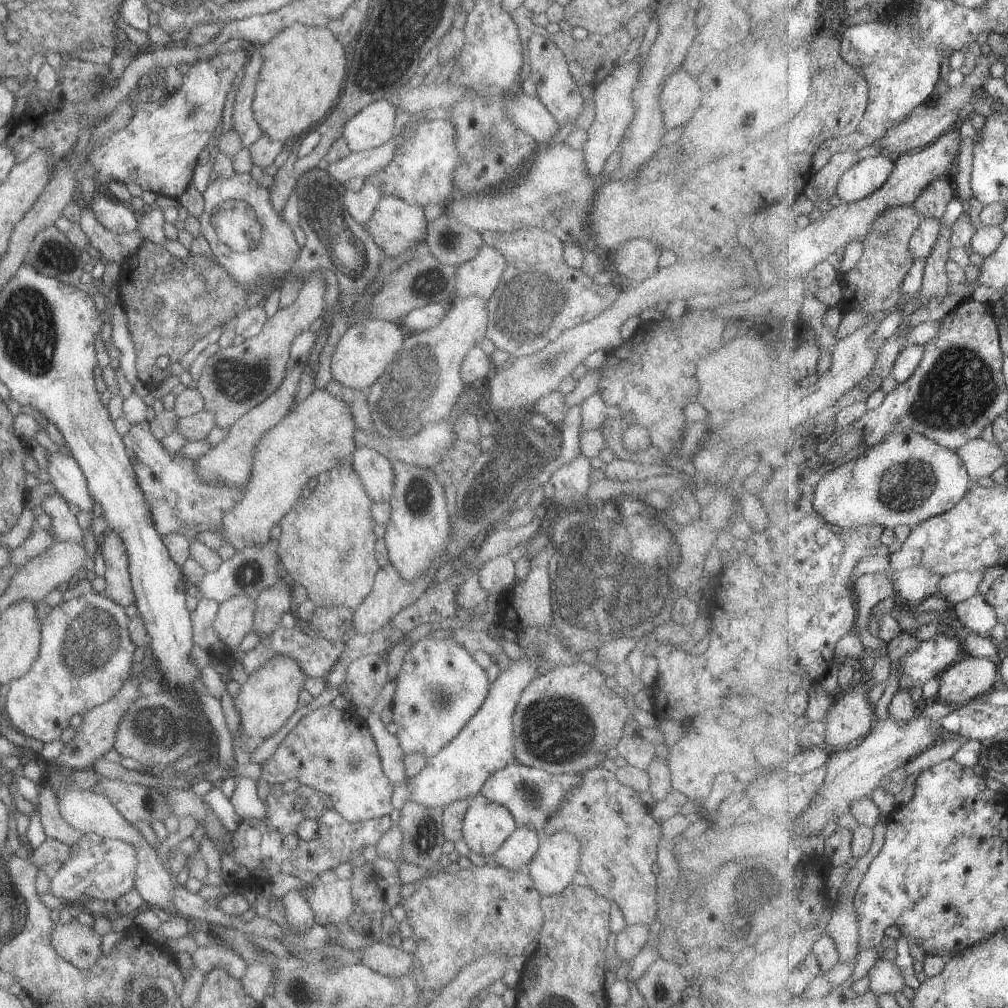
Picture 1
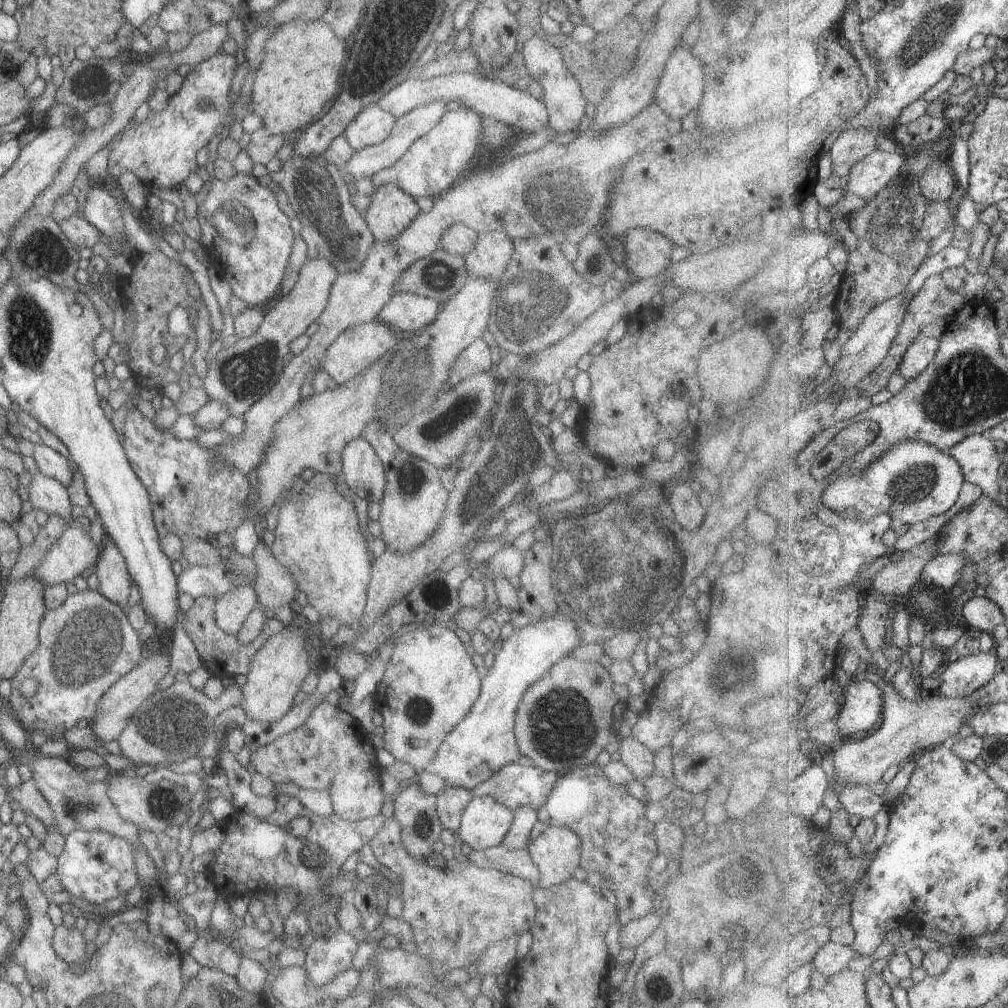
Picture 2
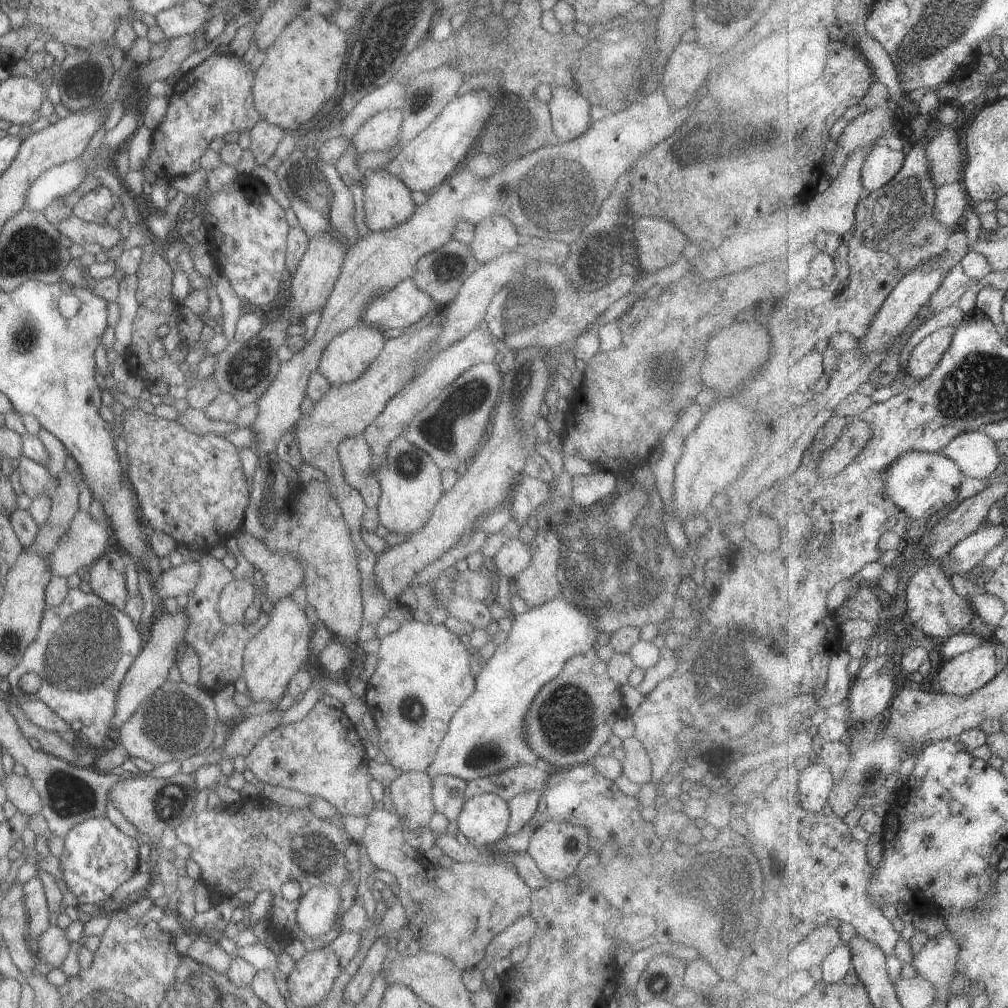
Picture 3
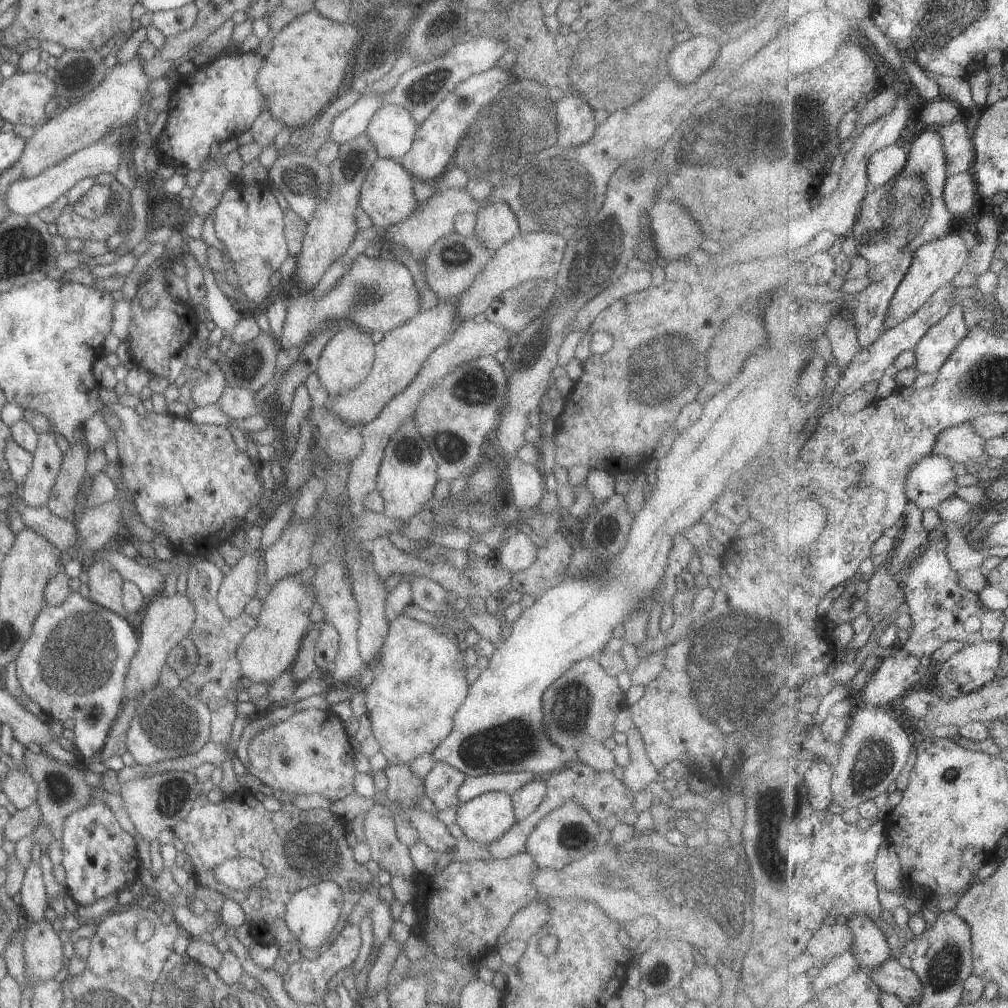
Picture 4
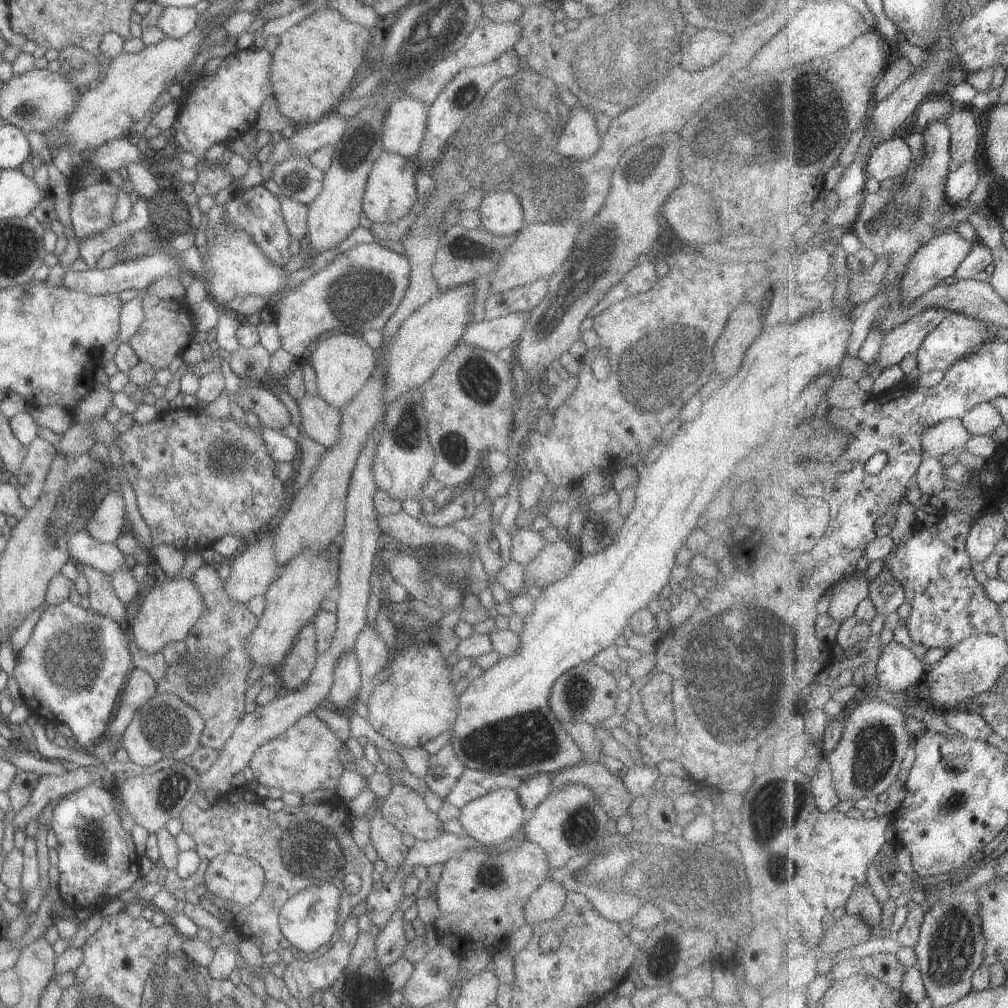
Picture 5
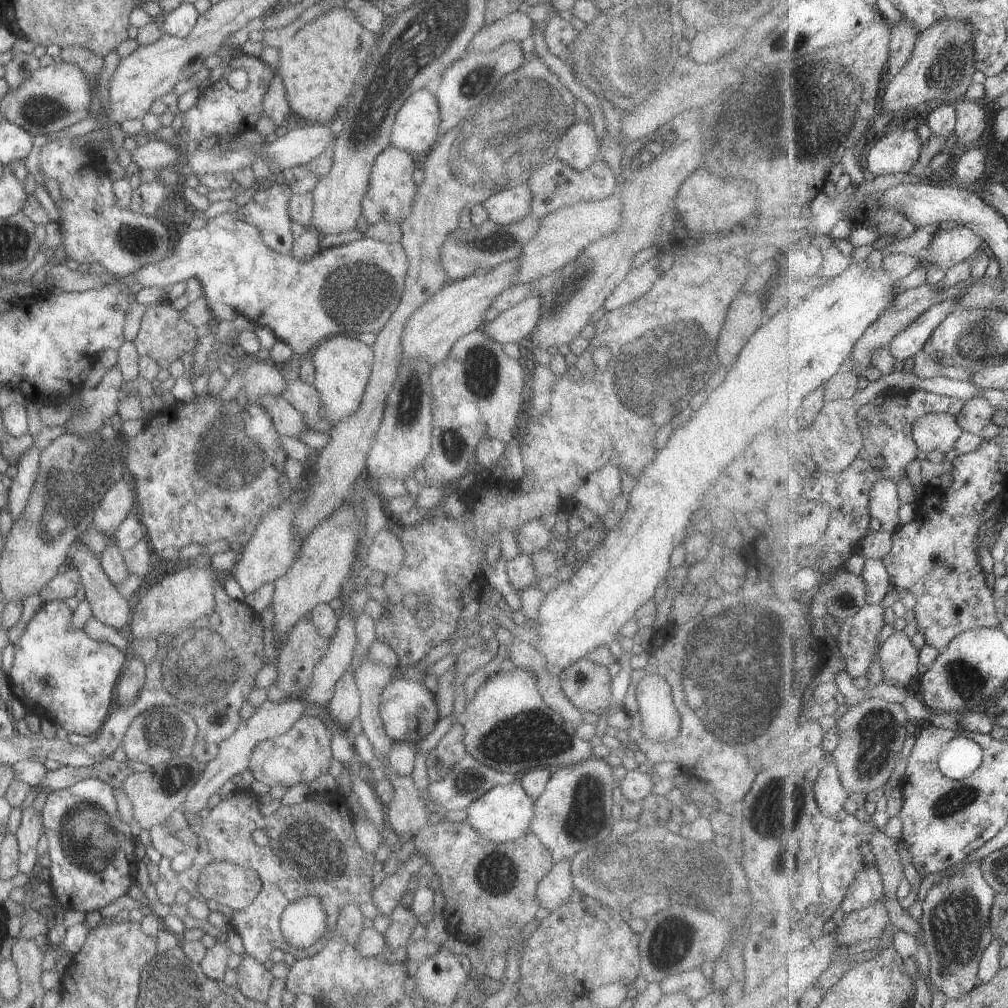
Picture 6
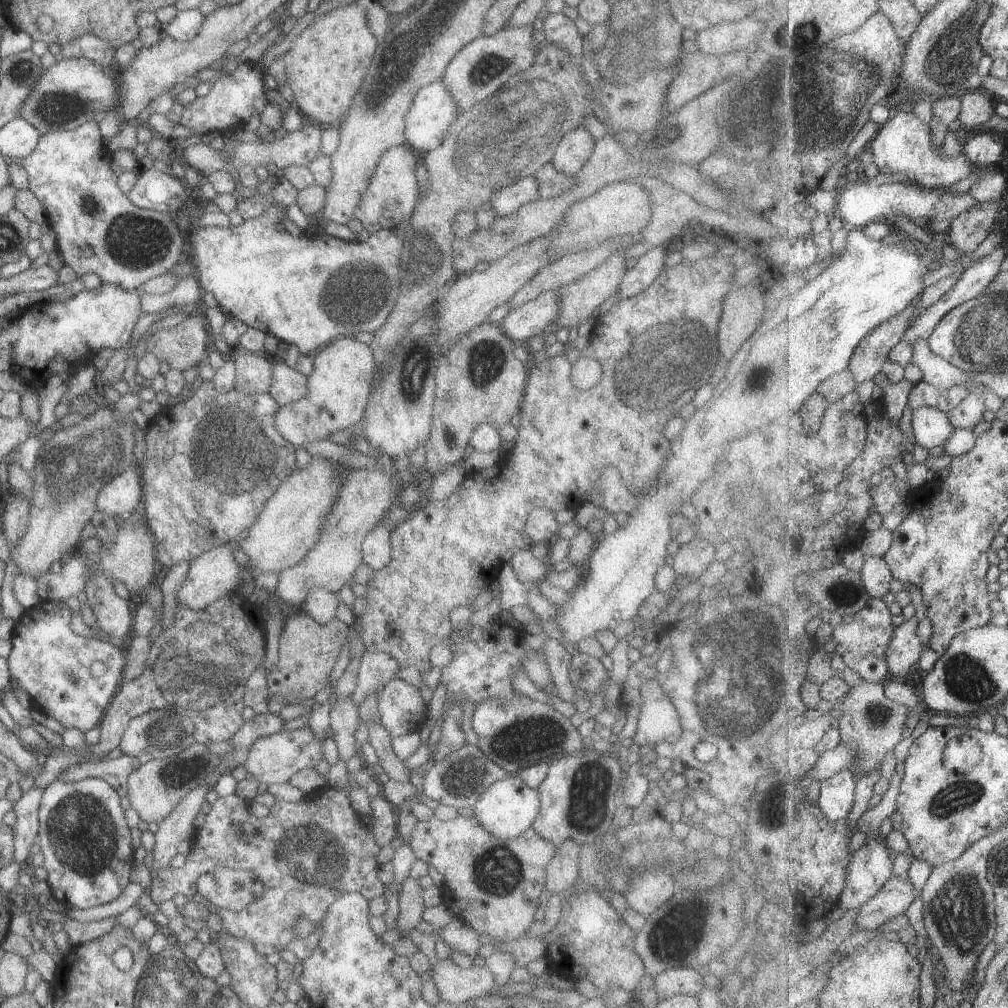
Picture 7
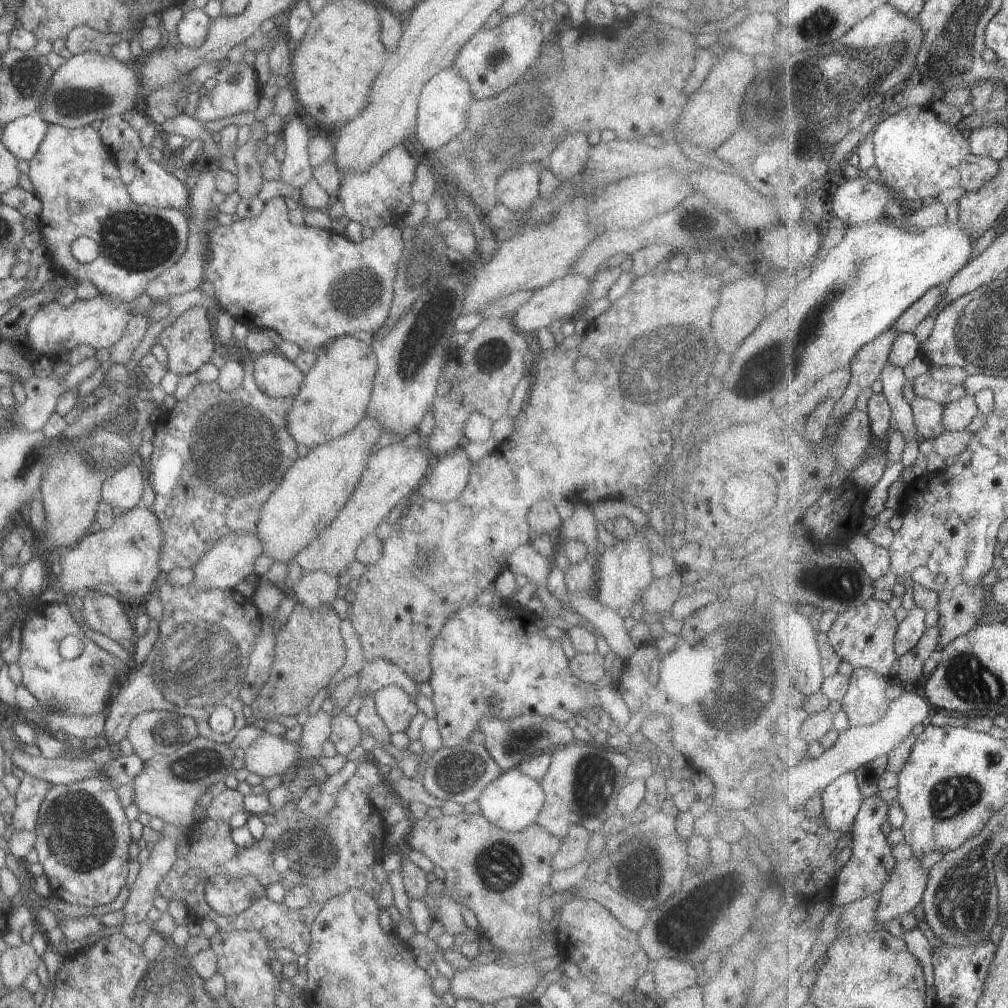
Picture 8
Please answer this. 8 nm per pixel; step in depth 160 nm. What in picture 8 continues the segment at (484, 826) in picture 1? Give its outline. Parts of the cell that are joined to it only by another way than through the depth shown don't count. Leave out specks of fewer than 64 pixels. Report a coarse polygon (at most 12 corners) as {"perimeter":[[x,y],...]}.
{"perimeter":[[514,767],[489,782],[478,814],[506,832],[535,823],[537,780]]}

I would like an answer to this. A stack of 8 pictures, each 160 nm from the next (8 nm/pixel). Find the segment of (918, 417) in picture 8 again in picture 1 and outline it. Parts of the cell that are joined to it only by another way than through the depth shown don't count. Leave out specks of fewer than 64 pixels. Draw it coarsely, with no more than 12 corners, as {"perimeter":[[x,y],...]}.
{"perimeter":[[981,437],[962,444],[973,482],[991,476],[1005,454],[999,443]]}

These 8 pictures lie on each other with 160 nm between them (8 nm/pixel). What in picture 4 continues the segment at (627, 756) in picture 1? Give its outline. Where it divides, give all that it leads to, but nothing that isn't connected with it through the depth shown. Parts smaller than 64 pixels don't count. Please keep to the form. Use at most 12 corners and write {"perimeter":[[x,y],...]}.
{"perimeter":[[639,731],[627,732],[629,762],[621,782],[634,792],[648,788],[658,771]]}

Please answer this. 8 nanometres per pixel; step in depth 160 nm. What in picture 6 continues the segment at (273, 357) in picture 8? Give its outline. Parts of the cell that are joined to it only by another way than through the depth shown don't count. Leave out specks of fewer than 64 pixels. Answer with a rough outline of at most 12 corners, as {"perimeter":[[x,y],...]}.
{"perimeter":[[299,380],[279,395],[302,414],[307,429],[329,434],[318,392]]}

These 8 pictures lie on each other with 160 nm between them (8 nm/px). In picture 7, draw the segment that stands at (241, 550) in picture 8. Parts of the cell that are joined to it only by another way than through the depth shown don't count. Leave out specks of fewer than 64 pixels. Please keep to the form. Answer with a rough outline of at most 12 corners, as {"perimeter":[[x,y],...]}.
{"perimeter":[[228,546],[190,561],[176,604],[200,611],[243,582]]}

